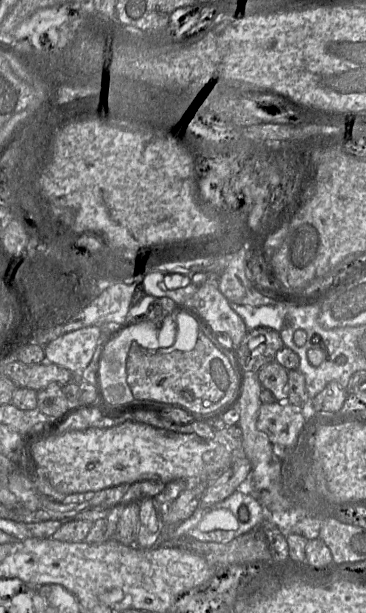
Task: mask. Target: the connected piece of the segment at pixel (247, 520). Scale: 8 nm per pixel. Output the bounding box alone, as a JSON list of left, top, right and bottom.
[173,488,301,543]

